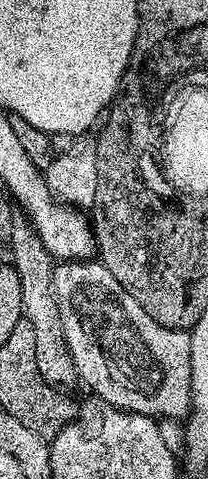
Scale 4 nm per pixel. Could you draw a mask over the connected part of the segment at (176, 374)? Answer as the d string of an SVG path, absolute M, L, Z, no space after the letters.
M60 261L52 269L52 291L56 295L56 304L62 317L62 329L66 333L66 345L70 349L70 357L76 366L76 374L81 384L85 383L93 391L97 400L103 401L107 406L117 407L123 411L133 411L143 415L161 417L160 415L181 415L187 416L190 411L190 400L192 398L192 382L190 381L190 341L191 334L188 331L179 331L178 329L166 329L166 325L158 325L134 297L118 281L114 281L114 273L106 269L104 264L99 261Z

